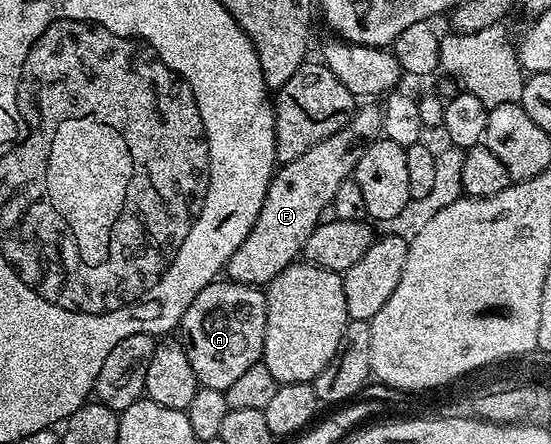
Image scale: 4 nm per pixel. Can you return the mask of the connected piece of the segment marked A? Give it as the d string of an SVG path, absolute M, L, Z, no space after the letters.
M227 278L213 280L197 294L194 302L190 302L186 314L180 319L178 336L186 350L186 358L190 358L190 366L194 366L196 379L203 387L225 392L243 372L250 370L250 366L263 357L267 309L264 292L257 285L239 284Z

